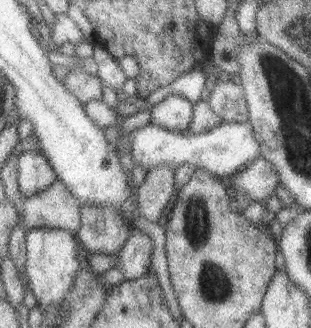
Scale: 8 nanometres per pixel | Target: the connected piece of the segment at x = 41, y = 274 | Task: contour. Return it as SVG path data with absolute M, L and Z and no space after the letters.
M32 228L25 232L24 246L26 249L24 274L36 306L43 310L52 305L59 305L83 265L76 237L71 232L57 228Z

